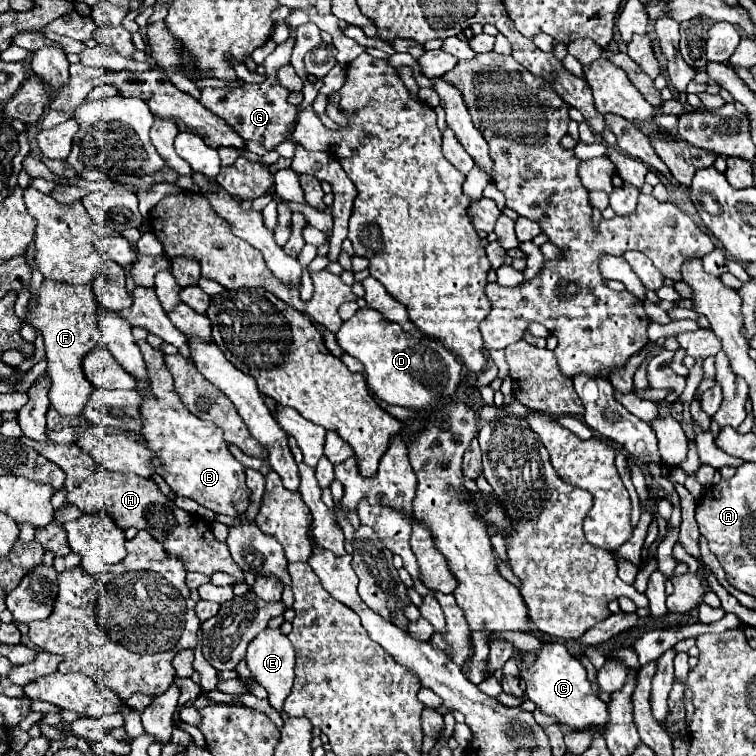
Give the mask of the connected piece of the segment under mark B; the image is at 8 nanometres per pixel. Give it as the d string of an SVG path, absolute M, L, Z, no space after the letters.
M147 340L137 342L147 370L151 392L145 392L145 384L137 382L139 392L143 394L143 438L149 442L149 450L155 458L155 472L171 486L179 496L187 496L199 502L205 508L211 508L217 514L227 514L239 518L251 506L251 490L245 484L245 466L233 458L223 438L223 430L213 422L201 420L185 410L181 398L173 388L171 372L163 362L163 354L153 350Z

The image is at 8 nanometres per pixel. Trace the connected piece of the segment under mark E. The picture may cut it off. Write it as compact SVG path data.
M273 628L259 632L249 642L247 666L253 674L253 678L267 690L271 706L281 712L281 708L283 708L281 704L287 698L287 694L291 692L291 686L293 686L293 680L295 680L295 650L293 650L291 642L287 640L287 636L283 636L279 630L273 630Z

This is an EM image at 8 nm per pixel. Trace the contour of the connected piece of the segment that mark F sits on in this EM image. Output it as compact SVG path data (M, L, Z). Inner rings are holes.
M43 280L39 288L37 306L35 310L29 310L25 318L25 322L41 330L45 338L47 376L51 378L49 400L51 400L51 406L61 416L79 418L93 392L93 384L85 378L81 366L83 366L83 358L99 346L101 334L97 324L97 308L99 308L99 302L95 302L93 288Z

